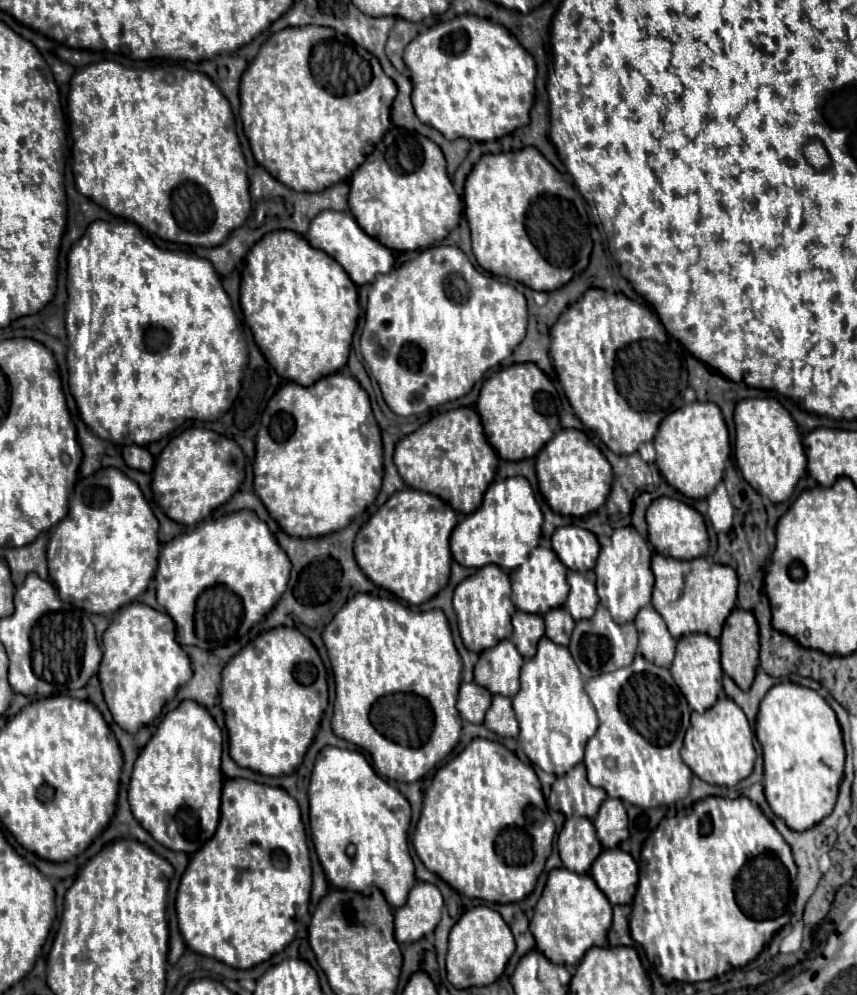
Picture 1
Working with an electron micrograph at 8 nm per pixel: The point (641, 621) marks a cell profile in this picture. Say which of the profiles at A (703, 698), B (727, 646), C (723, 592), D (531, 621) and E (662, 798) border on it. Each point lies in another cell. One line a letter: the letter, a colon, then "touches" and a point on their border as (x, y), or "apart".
A: touches (674, 654)
B: apart
C: touches (664, 621)
D: apart
E: touches (652, 661)

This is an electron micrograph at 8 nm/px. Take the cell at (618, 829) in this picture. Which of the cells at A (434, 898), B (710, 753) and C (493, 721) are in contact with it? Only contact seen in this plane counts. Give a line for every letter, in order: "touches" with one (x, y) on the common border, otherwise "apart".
A: apart
B: apart
C: apart

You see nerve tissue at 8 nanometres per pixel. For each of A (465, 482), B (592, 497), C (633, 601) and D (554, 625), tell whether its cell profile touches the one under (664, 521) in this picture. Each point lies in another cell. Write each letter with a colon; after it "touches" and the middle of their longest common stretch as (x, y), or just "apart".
A: apart
B: apart
C: touches (649, 545)
D: apart

